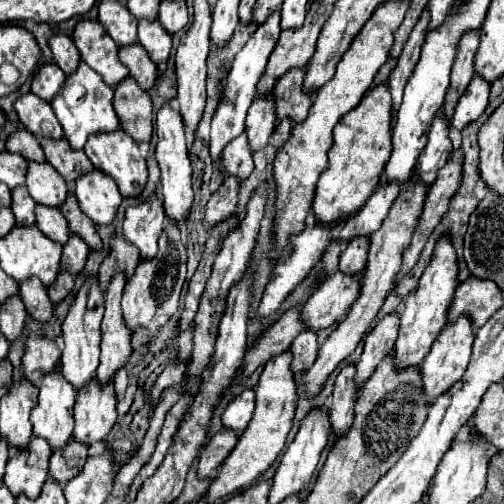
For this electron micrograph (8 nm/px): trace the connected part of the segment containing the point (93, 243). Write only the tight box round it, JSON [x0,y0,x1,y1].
[60,194,102,252]

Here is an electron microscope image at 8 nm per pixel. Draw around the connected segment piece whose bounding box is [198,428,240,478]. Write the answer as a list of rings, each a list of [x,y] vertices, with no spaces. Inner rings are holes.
[[[224,428],[210,438],[210,442],[200,452],[200,460],[198,460],[200,478],[208,478],[218,472],[218,468],[224,464],[224,458],[230,456],[230,452],[234,450],[238,436],[240,432],[230,432],[230,428]]]

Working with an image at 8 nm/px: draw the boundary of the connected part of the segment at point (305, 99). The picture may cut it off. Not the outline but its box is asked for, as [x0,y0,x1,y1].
[274,68,312,124]

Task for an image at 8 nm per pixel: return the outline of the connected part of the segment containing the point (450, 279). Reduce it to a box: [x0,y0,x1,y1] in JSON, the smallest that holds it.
[394,236,458,366]

